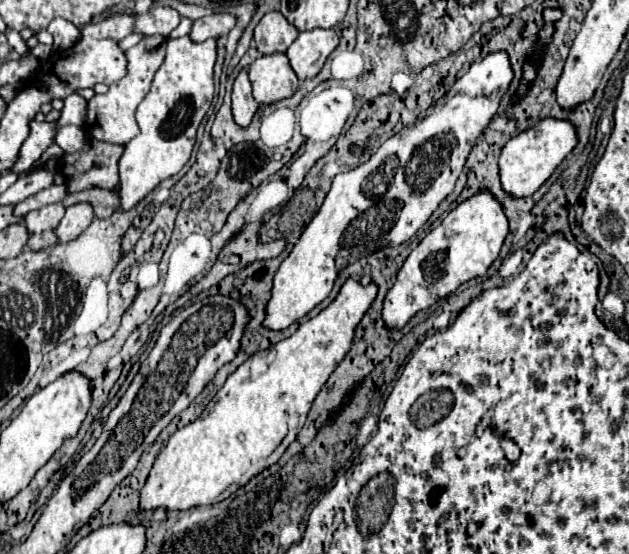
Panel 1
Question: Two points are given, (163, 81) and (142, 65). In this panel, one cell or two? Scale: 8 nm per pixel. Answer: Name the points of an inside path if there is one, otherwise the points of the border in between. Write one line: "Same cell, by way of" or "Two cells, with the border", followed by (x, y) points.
Two cells, with the border (125, 145), (139, 133), (136, 110), (140, 102), (150, 92), (154, 76), (164, 63), (169, 39)

